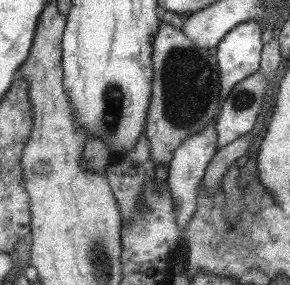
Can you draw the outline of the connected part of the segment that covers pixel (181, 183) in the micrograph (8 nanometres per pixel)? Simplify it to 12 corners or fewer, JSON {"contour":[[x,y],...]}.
{"contour":[[214,121],[190,135],[168,164],[174,218],[186,229],[217,151]]}

